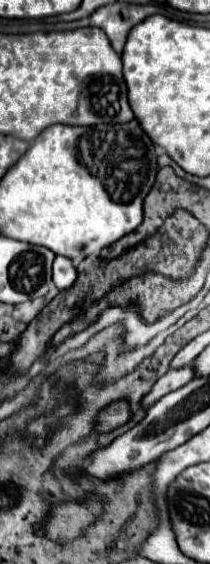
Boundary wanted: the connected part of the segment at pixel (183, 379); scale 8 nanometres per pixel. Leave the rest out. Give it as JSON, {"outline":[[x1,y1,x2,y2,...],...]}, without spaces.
{"outline":[[184,366,184,368,180,368,180,370,170,370,170,372,166,372,166,374,152,386,152,390,140,400,140,406,142,406,142,408,148,408,150,404,158,402,164,394,168,394,168,392,172,392,172,390,188,384,192,378,194,378,192,366]]}

